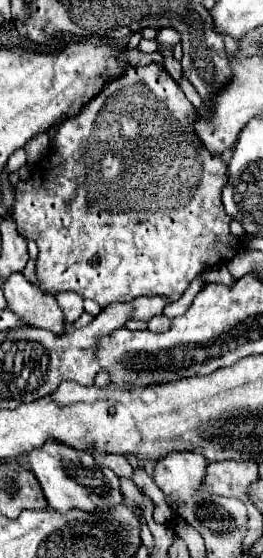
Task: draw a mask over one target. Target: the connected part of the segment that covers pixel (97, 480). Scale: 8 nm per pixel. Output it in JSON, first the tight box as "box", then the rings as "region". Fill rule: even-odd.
{"box":[25,439,123,513],"region":[[[47,439],[43,447],[29,451],[25,457],[29,459],[31,471],[35,473],[49,507],[59,513],[65,513],[73,507],[93,511],[97,507],[113,507],[123,501],[123,495],[119,491],[119,477],[111,469],[99,467],[87,451],[75,451],[73,447],[65,447],[65,443]]]}

